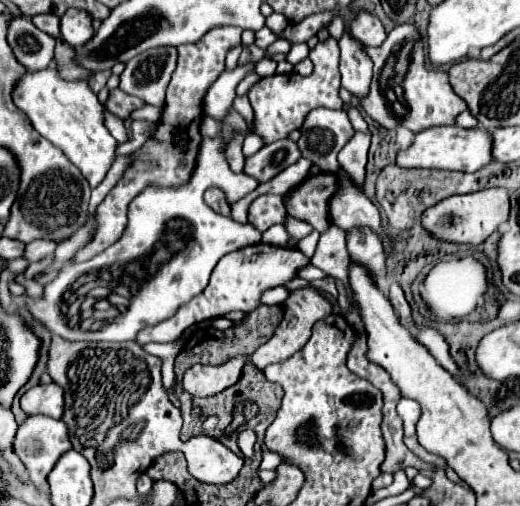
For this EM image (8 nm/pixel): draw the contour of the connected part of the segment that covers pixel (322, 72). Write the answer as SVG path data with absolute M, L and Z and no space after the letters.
M330 36L326 42L318 42L312 52L310 58L314 62L314 72L310 76L300 76L296 72L290 74L274 74L270 78L260 80L258 84L254 84L254 88L250 88L248 96L250 96L250 104L254 108L254 132L258 136L264 138L266 144L276 142L286 138L292 130L298 130L304 122L304 116L318 108L334 108L340 110L344 108L344 102L340 98L340 72L338 72L338 42Z

